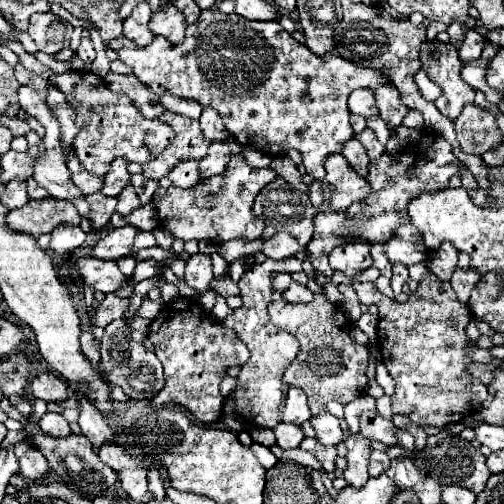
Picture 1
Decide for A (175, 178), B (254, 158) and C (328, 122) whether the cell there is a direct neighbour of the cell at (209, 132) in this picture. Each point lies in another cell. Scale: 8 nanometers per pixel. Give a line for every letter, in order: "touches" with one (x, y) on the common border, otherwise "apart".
A: apart
B: apart
C: touches (220, 117)

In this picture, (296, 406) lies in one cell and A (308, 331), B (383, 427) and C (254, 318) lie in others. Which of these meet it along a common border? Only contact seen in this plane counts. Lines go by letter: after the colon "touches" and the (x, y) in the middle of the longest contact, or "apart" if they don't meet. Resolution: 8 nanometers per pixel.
A: touches (306, 397)
B: apart
C: touches (281, 410)

